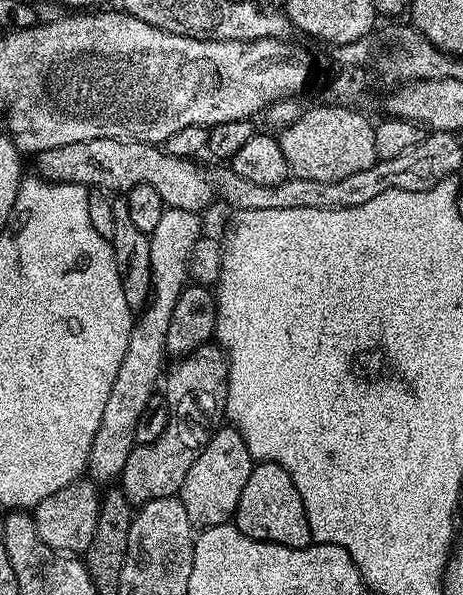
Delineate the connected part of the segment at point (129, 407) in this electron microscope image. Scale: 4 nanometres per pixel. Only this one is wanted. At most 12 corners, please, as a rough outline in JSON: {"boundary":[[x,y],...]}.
{"boundary":[[167,209],[150,233],[149,302],[118,362],[86,455],[95,483],[121,479],[136,423],[159,389],[172,308],[202,234]]}

